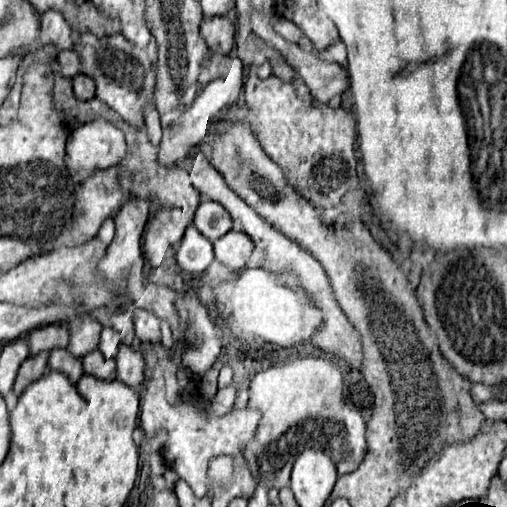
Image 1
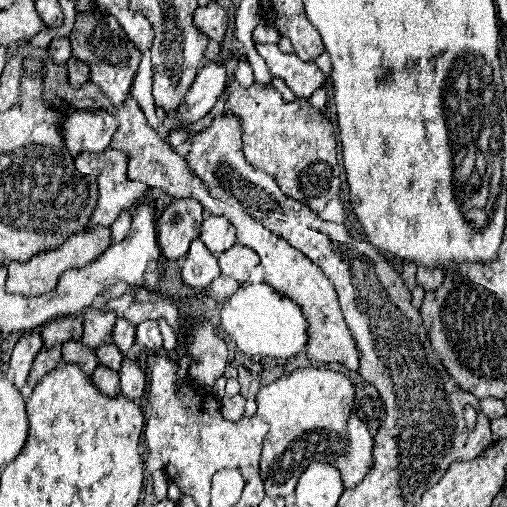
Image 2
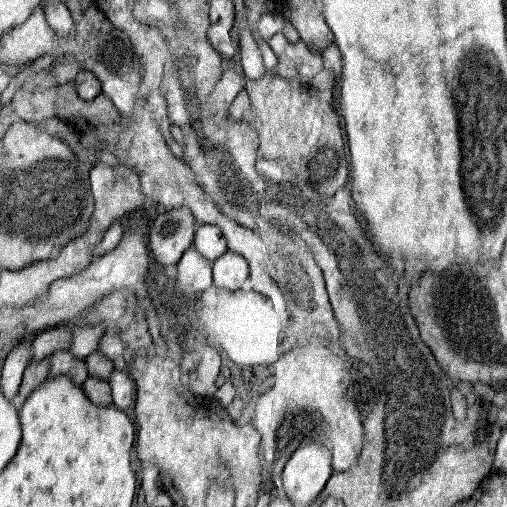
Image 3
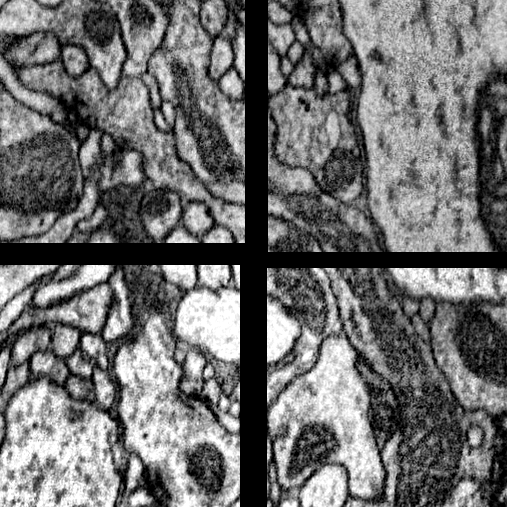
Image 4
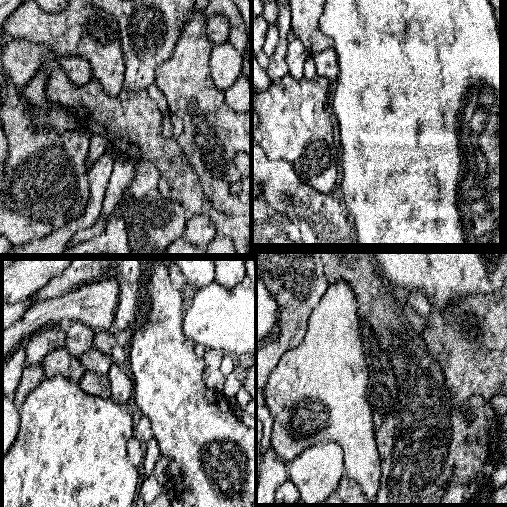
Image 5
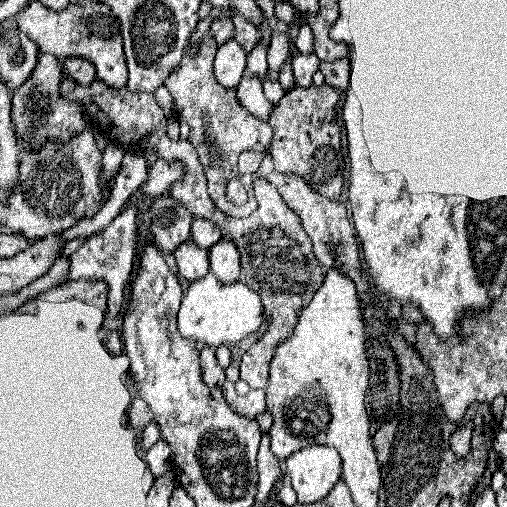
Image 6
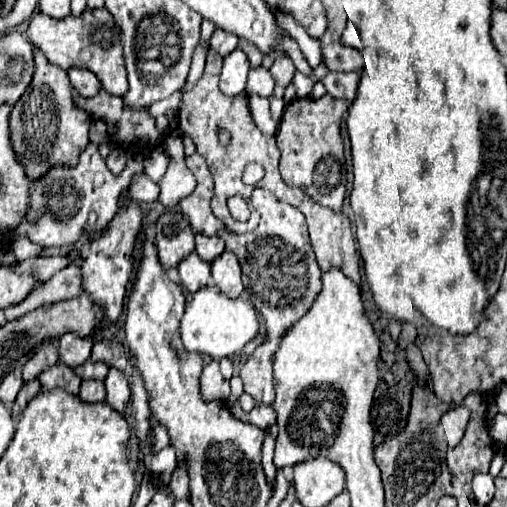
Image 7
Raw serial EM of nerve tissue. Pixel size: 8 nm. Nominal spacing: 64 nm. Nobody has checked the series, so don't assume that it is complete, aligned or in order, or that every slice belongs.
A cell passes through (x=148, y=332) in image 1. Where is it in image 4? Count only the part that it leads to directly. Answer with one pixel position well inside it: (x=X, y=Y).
(x=119, y=324)

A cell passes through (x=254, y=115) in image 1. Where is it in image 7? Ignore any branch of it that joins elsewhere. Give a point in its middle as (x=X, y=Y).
(x=313, y=150)

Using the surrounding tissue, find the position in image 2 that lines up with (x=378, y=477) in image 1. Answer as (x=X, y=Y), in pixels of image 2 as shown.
(x=383, y=492)

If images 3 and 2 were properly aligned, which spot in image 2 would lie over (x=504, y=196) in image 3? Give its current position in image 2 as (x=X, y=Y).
(x=496, y=205)

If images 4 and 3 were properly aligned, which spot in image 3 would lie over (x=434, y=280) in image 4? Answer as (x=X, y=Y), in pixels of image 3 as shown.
(x=419, y=254)

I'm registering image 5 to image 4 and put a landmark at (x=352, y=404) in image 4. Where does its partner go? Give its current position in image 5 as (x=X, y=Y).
(x=343, y=385)

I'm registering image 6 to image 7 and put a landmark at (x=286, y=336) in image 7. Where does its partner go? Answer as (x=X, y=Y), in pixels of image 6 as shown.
(x=282, y=323)

